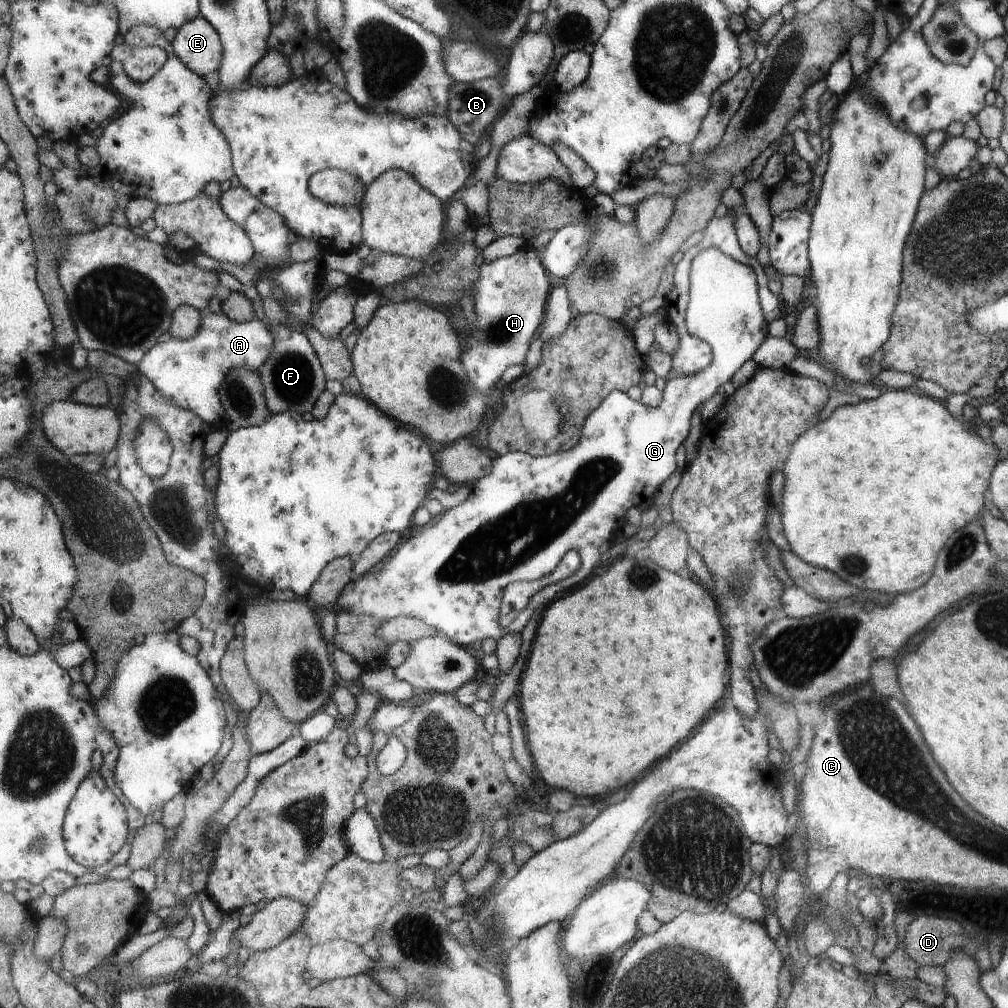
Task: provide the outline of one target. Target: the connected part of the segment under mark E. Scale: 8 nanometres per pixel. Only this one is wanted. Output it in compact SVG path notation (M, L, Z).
M202 14L180 26L172 43L177 56L198 75L207 76L220 69L222 38Z

